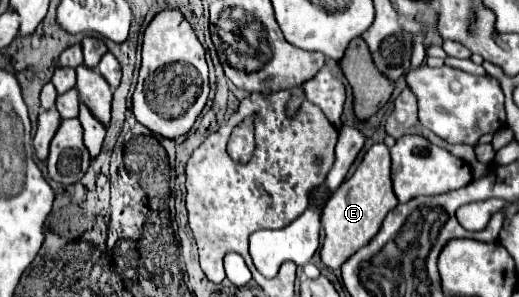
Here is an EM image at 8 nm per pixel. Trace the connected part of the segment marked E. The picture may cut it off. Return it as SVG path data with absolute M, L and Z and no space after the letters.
M380 142L366 150L362 162L356 172L346 180L336 194L326 202L322 210L322 228L324 228L324 244L320 248L320 260L330 270L340 270L340 266L356 254L362 246L366 246L374 234L378 232L384 216L398 204L392 180L390 180L390 152Z

